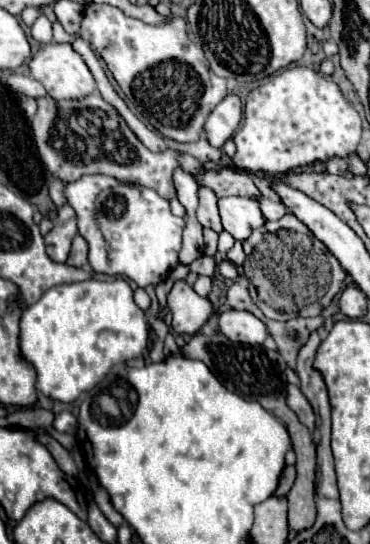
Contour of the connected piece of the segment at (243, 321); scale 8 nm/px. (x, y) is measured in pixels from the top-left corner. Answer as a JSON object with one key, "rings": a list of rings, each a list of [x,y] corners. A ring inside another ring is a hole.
{"rings":[[[227,310],[219,316],[219,330],[233,342],[243,342],[243,344],[263,344],[267,338],[267,326],[253,316],[251,312],[245,310]]]}

